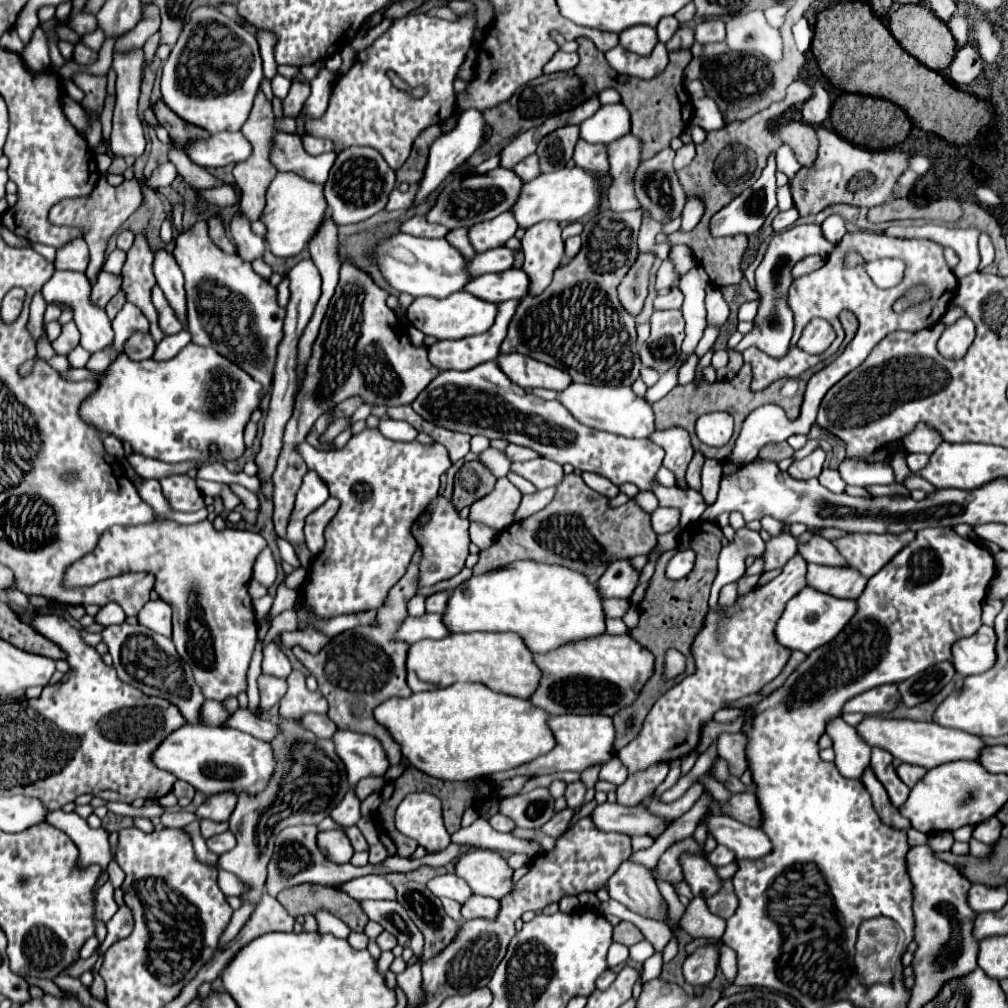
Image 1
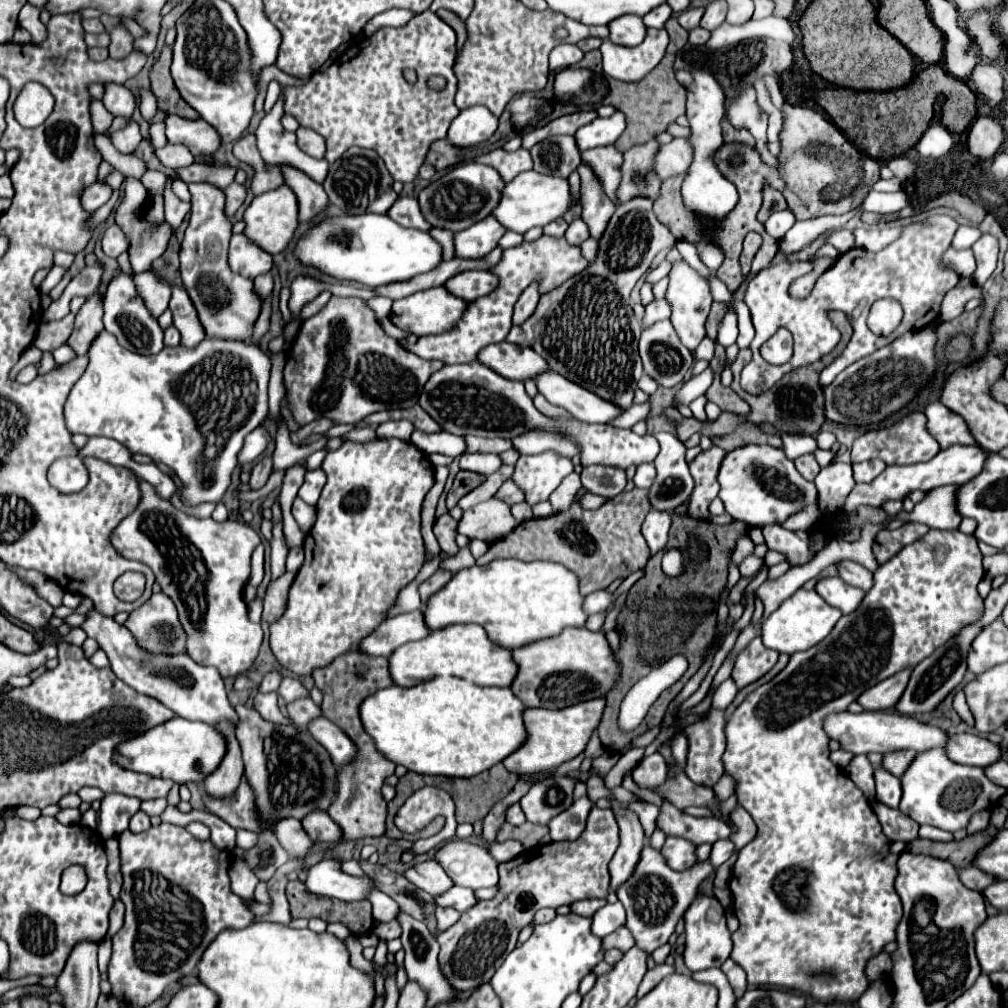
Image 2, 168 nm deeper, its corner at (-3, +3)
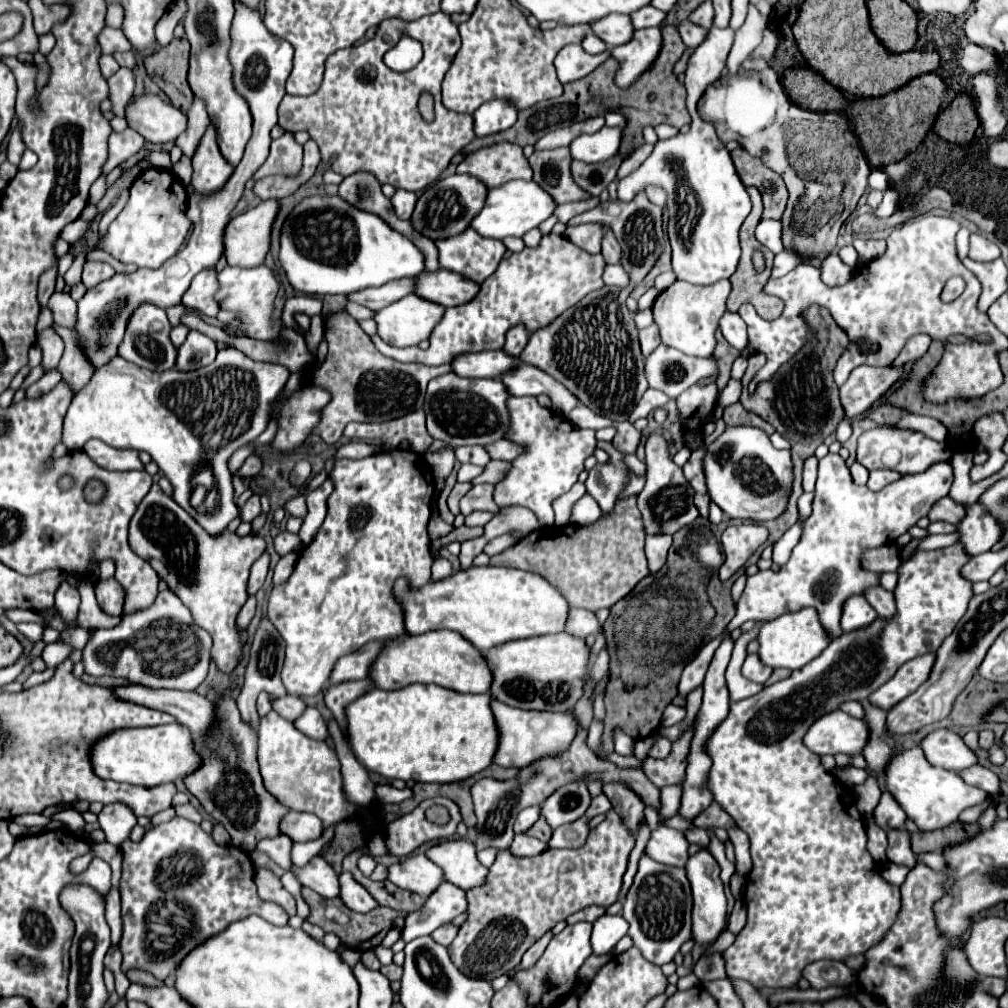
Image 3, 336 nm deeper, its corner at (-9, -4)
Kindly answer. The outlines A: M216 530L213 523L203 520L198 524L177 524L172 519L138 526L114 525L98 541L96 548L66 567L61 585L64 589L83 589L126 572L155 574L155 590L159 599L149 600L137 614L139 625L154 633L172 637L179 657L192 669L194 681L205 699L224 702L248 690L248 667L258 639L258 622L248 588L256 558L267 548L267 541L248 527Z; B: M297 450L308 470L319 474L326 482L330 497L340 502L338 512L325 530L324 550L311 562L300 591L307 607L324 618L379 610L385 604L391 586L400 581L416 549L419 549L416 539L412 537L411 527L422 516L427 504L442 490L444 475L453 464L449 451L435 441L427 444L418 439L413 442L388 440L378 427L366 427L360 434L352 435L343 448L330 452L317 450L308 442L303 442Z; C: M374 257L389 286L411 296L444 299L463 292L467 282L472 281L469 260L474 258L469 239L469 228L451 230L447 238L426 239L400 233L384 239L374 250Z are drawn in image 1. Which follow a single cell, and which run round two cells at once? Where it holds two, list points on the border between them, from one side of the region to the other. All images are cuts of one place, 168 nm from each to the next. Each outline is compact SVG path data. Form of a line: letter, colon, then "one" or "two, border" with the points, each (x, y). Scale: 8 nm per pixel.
A: two, border (159, 599), (163, 599), (172, 609), (172, 636)
B: one
C: two, border (445, 239), (456, 247), (468, 260)

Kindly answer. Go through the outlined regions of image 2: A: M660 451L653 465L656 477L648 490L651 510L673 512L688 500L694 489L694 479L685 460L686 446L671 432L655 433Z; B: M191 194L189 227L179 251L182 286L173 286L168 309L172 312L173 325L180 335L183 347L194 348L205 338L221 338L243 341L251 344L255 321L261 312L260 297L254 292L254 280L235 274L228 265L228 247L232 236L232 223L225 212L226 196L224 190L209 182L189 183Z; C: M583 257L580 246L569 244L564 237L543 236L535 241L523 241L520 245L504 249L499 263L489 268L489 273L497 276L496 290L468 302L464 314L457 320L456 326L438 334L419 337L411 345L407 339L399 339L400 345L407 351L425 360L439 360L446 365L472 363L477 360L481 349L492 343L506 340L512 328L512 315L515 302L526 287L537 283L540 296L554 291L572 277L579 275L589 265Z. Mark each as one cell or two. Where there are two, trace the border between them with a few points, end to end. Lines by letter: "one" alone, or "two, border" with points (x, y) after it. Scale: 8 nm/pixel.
A: one
B: two, border (183, 286), (196, 312), (207, 337)
C: one

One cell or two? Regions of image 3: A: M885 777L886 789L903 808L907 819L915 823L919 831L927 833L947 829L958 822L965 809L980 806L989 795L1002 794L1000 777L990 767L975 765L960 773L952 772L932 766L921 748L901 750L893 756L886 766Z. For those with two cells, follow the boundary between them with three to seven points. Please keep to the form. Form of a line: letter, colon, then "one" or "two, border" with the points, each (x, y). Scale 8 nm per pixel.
A: two, border (960, 773), (968, 783), (978, 786), (990, 794)

